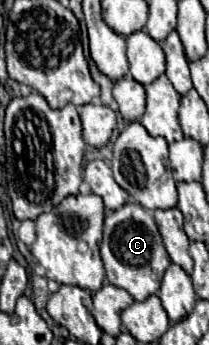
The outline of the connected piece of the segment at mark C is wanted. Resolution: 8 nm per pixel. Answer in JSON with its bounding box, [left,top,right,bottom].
[100,202,170,300]

